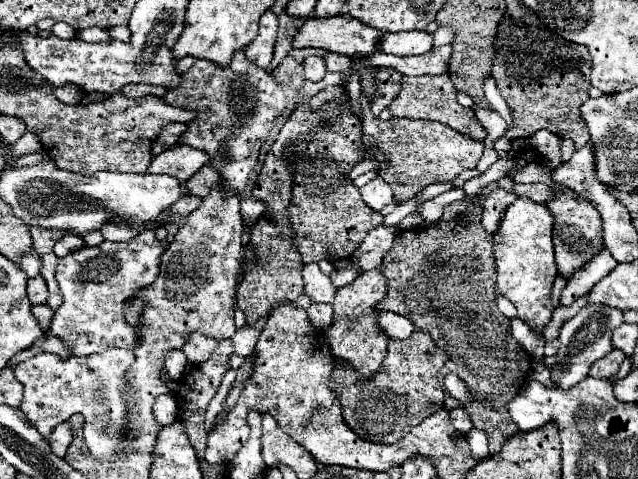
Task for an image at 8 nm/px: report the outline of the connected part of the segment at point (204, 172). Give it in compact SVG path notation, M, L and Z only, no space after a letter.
M202 166L202 168L186 182L186 190L188 190L190 194L194 194L194 196L204 198L204 196L210 194L212 188L218 186L218 182L220 182L218 174L216 174L210 166Z

